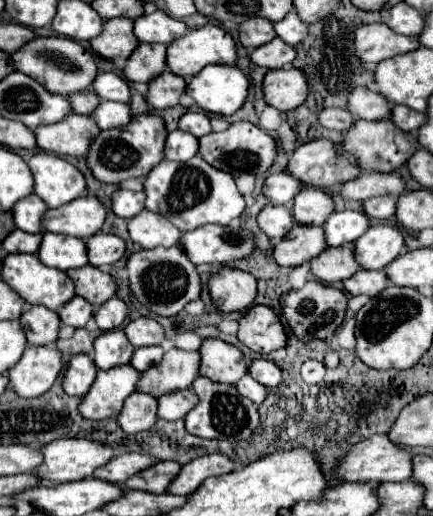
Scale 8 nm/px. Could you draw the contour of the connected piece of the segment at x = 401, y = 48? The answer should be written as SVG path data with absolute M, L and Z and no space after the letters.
M385 23L359 25L359 29L355 31L355 55L359 57L359 61L379 63L383 59L415 51L417 47L417 37L397 35Z

